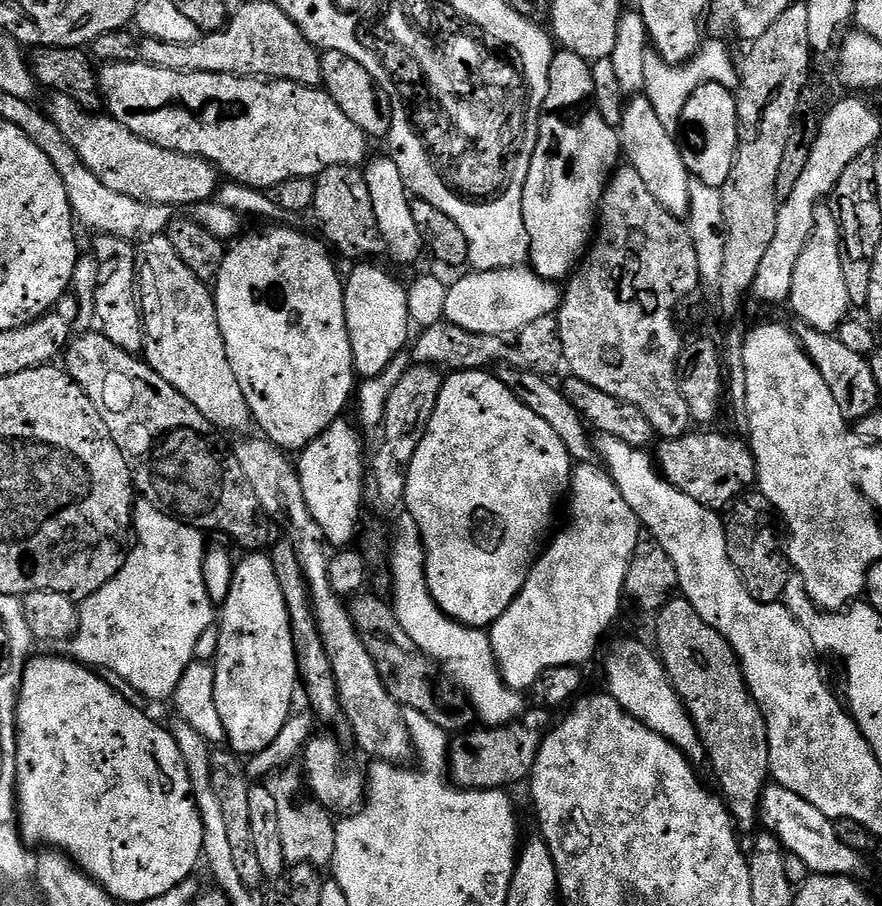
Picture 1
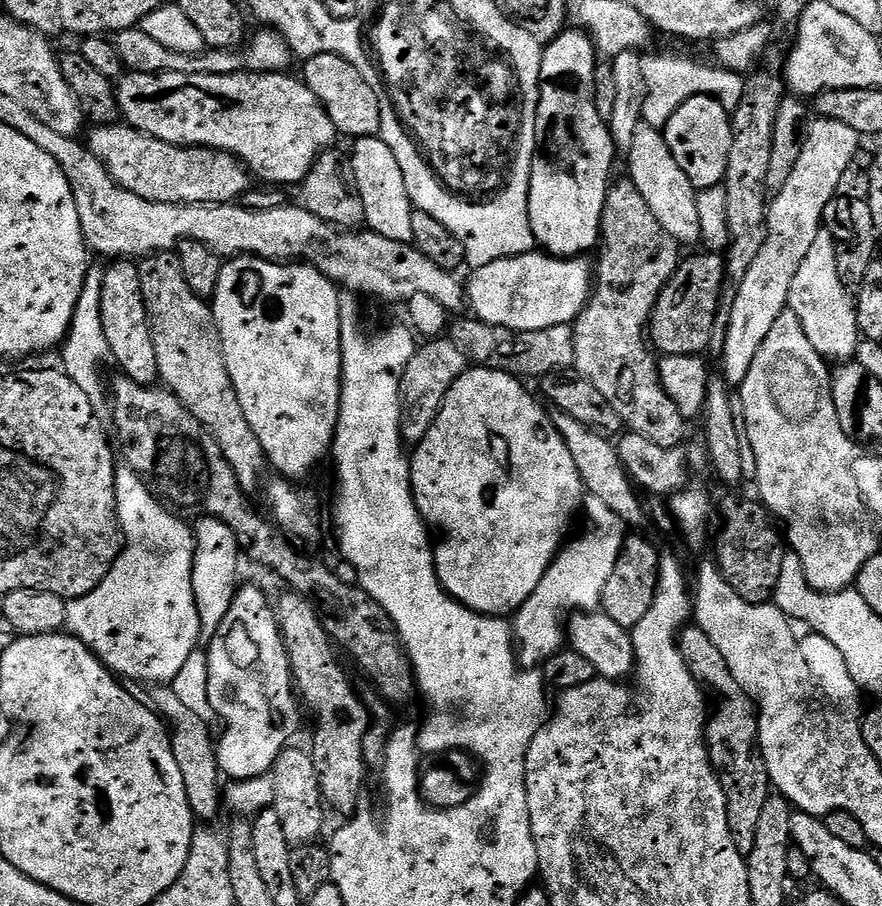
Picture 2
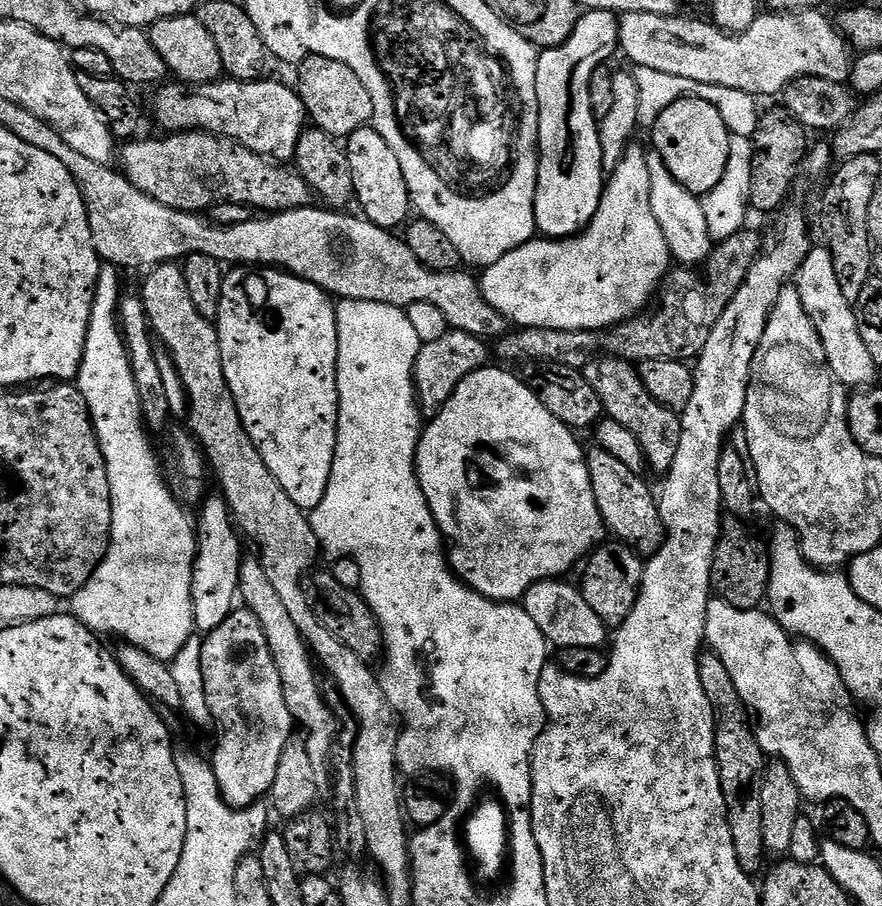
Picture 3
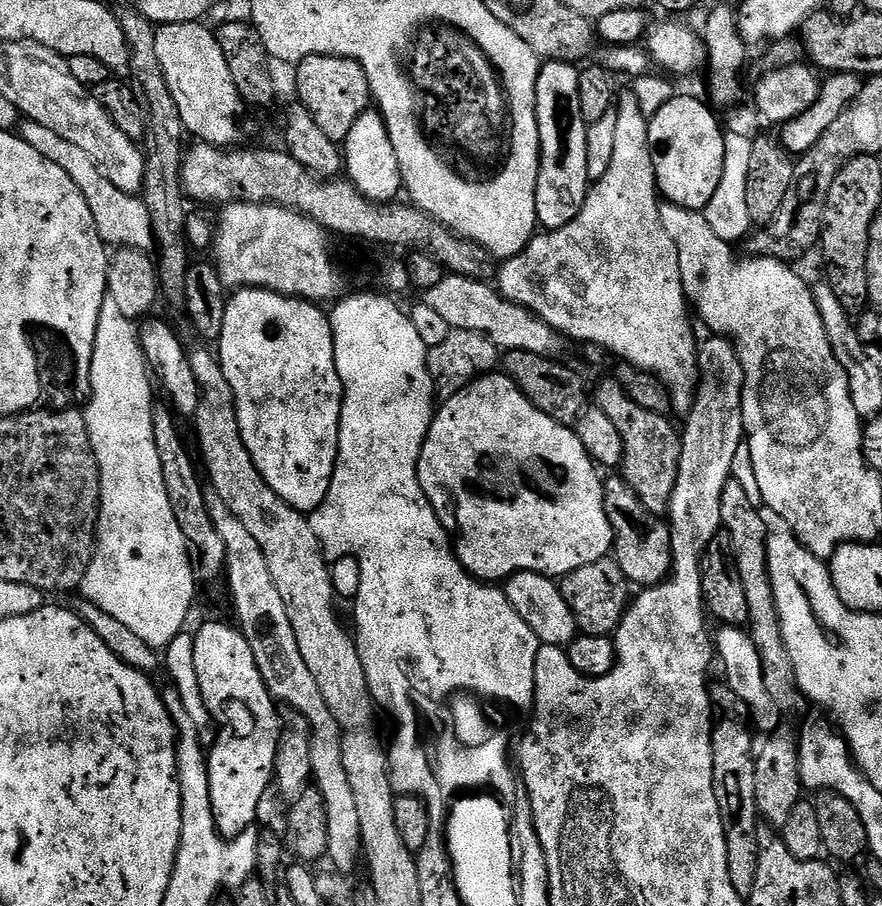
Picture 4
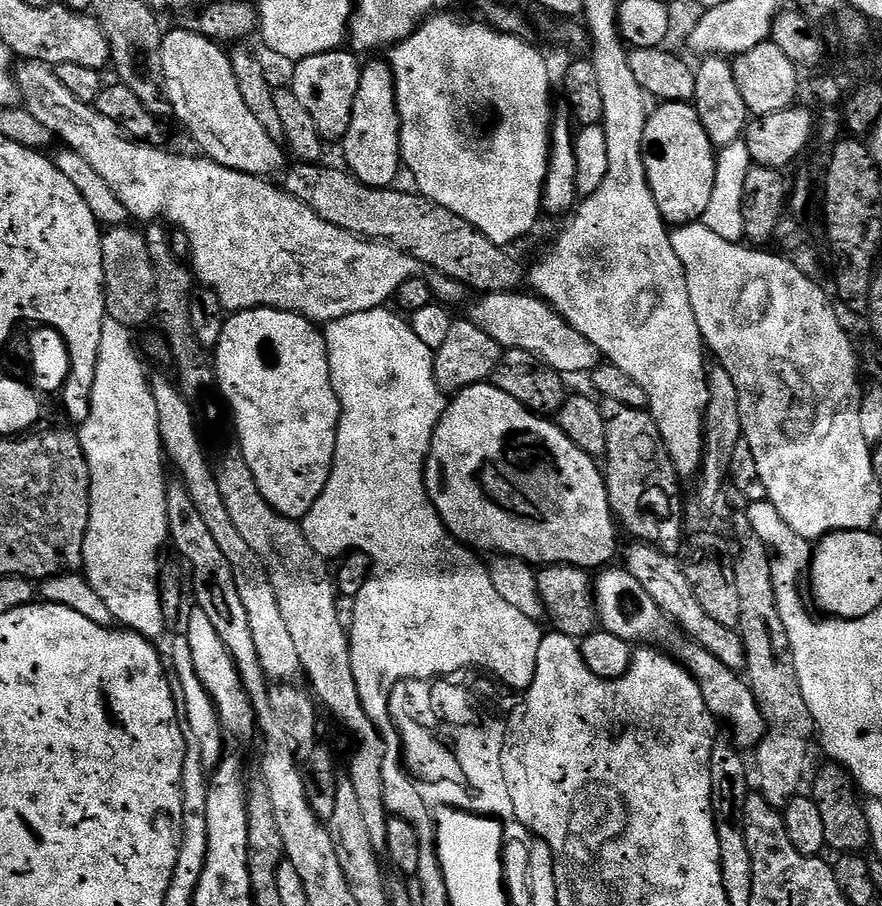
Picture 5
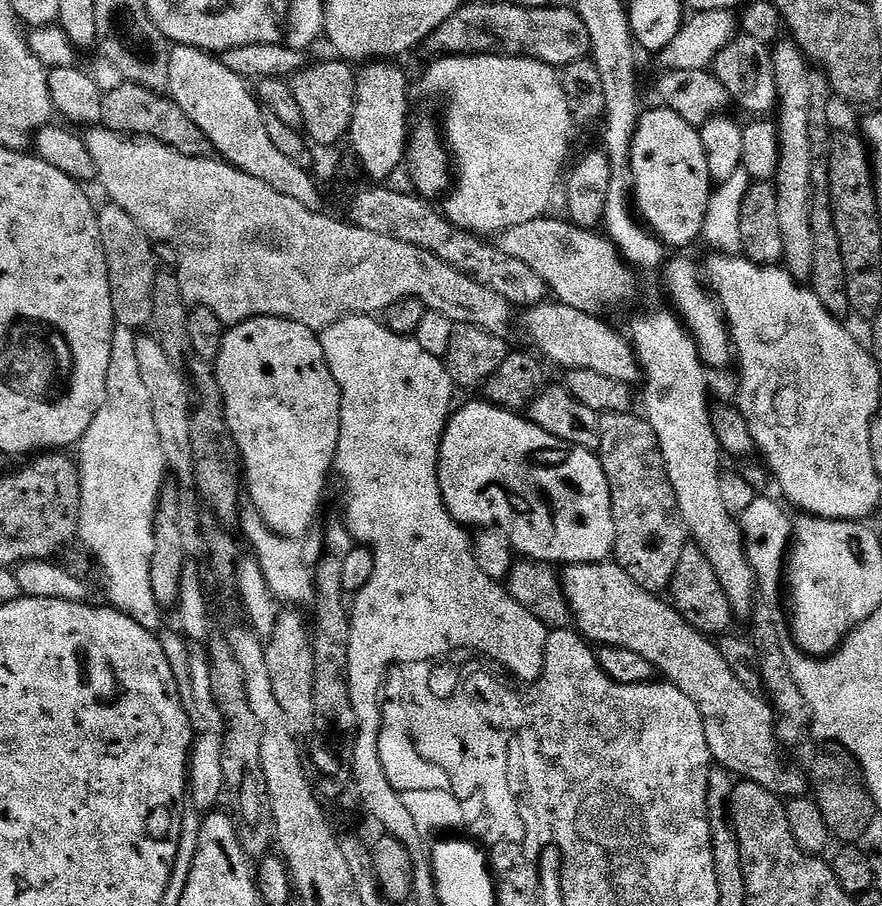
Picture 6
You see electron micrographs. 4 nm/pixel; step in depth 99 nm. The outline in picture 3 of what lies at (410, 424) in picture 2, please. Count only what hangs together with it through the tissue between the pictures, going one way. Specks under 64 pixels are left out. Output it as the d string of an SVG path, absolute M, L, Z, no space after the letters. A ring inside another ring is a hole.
M457 328L442 334L442 338L437 338L434 342L421 344L412 375L421 413L428 418L438 415L446 406L446 402L450 402L460 383L489 363L488 356L490 360L489 345L481 337L466 334Z

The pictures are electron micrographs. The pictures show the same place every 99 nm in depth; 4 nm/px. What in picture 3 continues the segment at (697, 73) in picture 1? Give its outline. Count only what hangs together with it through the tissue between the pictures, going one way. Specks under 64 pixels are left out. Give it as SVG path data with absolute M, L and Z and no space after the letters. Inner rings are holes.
M646 67L633 69L633 76L639 88L638 98L638 120L640 128L650 130L656 124L662 112L667 106L683 99L685 96L696 95L700 99L710 102L721 115L729 133L737 139L750 140L757 130L760 117L757 99L746 94L744 91L732 90L730 87L706 86L704 83L691 82L690 79L677 78L672 74L659 73Z

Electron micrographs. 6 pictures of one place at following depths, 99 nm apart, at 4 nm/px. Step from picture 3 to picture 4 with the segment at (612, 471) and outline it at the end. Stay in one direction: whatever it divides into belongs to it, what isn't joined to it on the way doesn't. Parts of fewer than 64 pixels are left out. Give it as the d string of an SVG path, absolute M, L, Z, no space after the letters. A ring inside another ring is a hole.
M612 474L603 481L604 486L604 509L608 515L608 521L612 527L612 552L618 566L621 567L622 574L633 585L640 584L641 589L651 588L652 585L668 579L672 572L672 530L671 527L661 517L656 516L646 506L642 506L642 498L630 490L630 486L625 482L623 475Z

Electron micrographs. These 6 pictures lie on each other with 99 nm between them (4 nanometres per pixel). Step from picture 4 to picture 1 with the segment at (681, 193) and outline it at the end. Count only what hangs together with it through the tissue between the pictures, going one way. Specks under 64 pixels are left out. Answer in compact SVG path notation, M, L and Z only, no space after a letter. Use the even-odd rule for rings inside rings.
M716 82L698 86L680 115L678 143L688 173L699 183L723 188L726 178L730 178L738 146L738 110L734 92Z

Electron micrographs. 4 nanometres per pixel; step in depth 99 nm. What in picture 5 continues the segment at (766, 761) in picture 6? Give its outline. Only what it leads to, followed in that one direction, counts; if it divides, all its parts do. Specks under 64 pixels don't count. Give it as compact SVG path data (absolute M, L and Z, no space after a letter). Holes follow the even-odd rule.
M605 567L595 577L594 591L598 624L603 631L618 634L618 638L629 642L656 642L656 639L665 639L663 647L696 679L702 690L702 698L706 698L706 706L712 711L712 715L717 721L724 723L725 720L732 727L731 739L741 749L755 749L760 739L764 737L764 719L747 679L741 673L731 672L726 666L722 666L722 662L718 662L718 658L710 654L710 650L692 643L683 632L672 630L668 636L669 625L666 623L664 611L656 605L654 598L650 598L650 594L646 594L646 590L642 590L638 578L634 578L634 574L630 574L627 568Z

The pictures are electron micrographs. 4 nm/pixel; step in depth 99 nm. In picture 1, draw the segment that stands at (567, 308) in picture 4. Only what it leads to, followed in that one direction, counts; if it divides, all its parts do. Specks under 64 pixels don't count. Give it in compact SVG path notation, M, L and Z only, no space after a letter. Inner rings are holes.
M531 267L489 272L472 270L469 273L461 280L451 281L446 294L444 320L474 334L510 334L510 330L518 330L537 318L553 315L560 307L561 289L553 281L544 280L533 272Z

